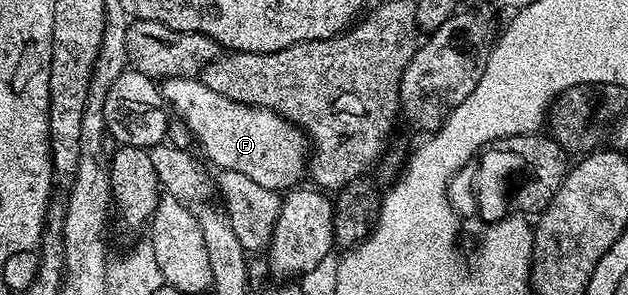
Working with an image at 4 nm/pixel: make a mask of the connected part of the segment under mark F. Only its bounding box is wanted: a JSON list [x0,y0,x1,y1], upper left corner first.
[160,76,308,192]

